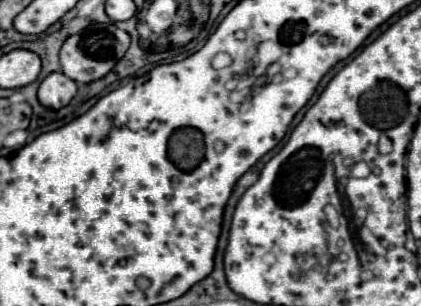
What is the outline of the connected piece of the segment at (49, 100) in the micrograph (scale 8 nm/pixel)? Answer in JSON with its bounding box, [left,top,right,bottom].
[39,72,77,108]

